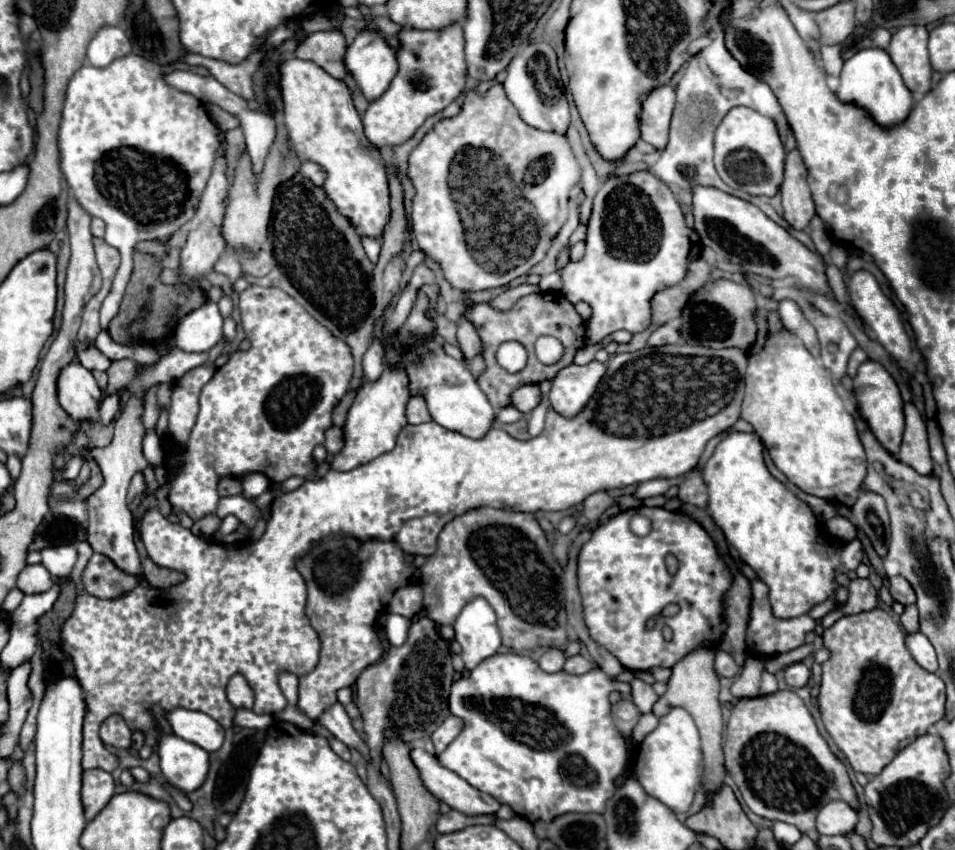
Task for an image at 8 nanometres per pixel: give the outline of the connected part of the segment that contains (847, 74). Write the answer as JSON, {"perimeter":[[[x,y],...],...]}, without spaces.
{"perimeter":[[[878,47],[862,49],[844,63],[836,95],[844,103],[856,103],[858,107],[864,107],[872,115],[872,119],[884,127],[904,121],[914,105],[912,93],[908,91],[908,87],[904,87],[900,71],[896,71],[890,55]]]}

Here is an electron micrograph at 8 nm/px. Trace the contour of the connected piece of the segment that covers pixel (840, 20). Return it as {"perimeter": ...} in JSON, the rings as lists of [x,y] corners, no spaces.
{"perimeter":[[[838,3],[824,11],[814,13],[814,21],[818,25],[818,41],[828,45],[842,43],[856,27],[854,7],[852,3]]]}

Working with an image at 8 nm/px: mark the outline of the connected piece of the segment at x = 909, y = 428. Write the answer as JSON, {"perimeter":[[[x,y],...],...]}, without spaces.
{"perimeter":[[[912,403],[904,405],[904,415],[906,415],[906,431],[904,431],[898,459],[910,465],[920,475],[930,475],[932,457],[930,457],[928,435],[926,435],[926,425],[922,421],[922,415]]]}

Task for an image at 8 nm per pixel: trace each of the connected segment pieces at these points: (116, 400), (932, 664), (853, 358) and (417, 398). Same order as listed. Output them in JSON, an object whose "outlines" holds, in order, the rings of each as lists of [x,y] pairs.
{"outlines":[[[[120,389],[120,391],[116,391],[116,393],[104,397],[102,407],[100,407],[100,423],[102,423],[102,425],[108,425],[108,423],[114,419],[114,415],[118,413],[122,391],[124,391],[124,389]]],[[[918,631],[912,635],[906,635],[906,645],[912,653],[912,657],[916,659],[916,663],[920,667],[924,667],[930,673],[938,671],[938,661],[936,661],[936,651],[932,647],[932,643]]],[[[858,347],[858,349],[854,349],[854,353],[850,355],[850,361],[848,361],[848,375],[850,377],[856,377],[856,371],[858,371],[858,367],[866,361],[868,357],[866,357],[866,353]]],[[[414,395],[414,397],[408,401],[406,417],[408,417],[408,423],[412,423],[412,425],[418,425],[418,423],[422,423],[422,421],[430,421],[430,419],[432,419],[422,395]]]]}

